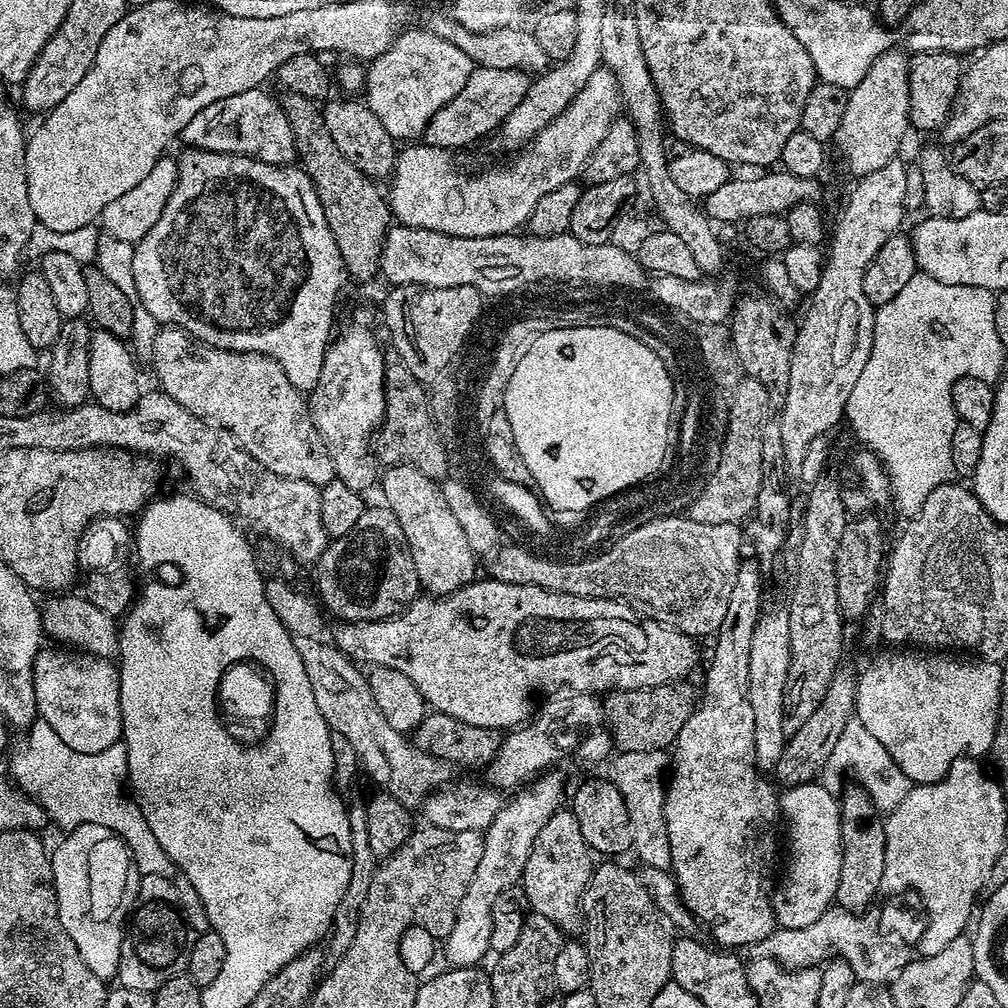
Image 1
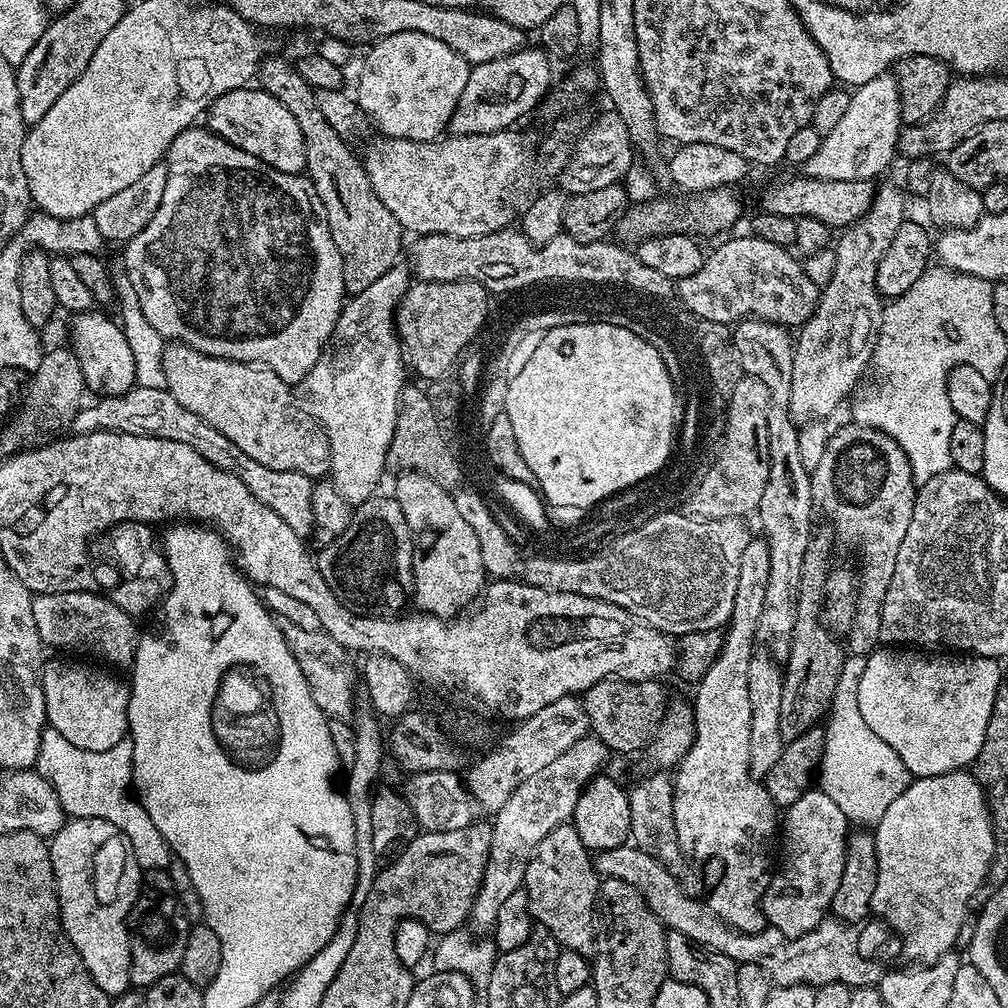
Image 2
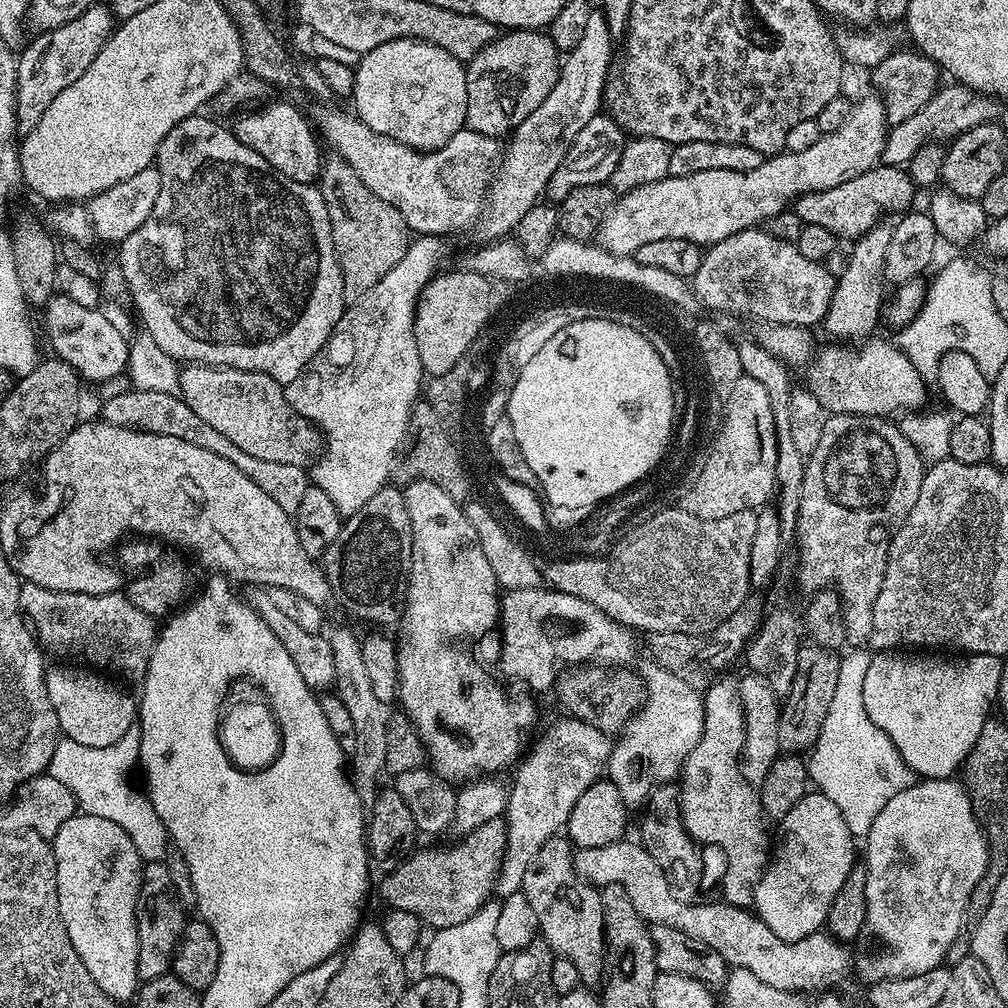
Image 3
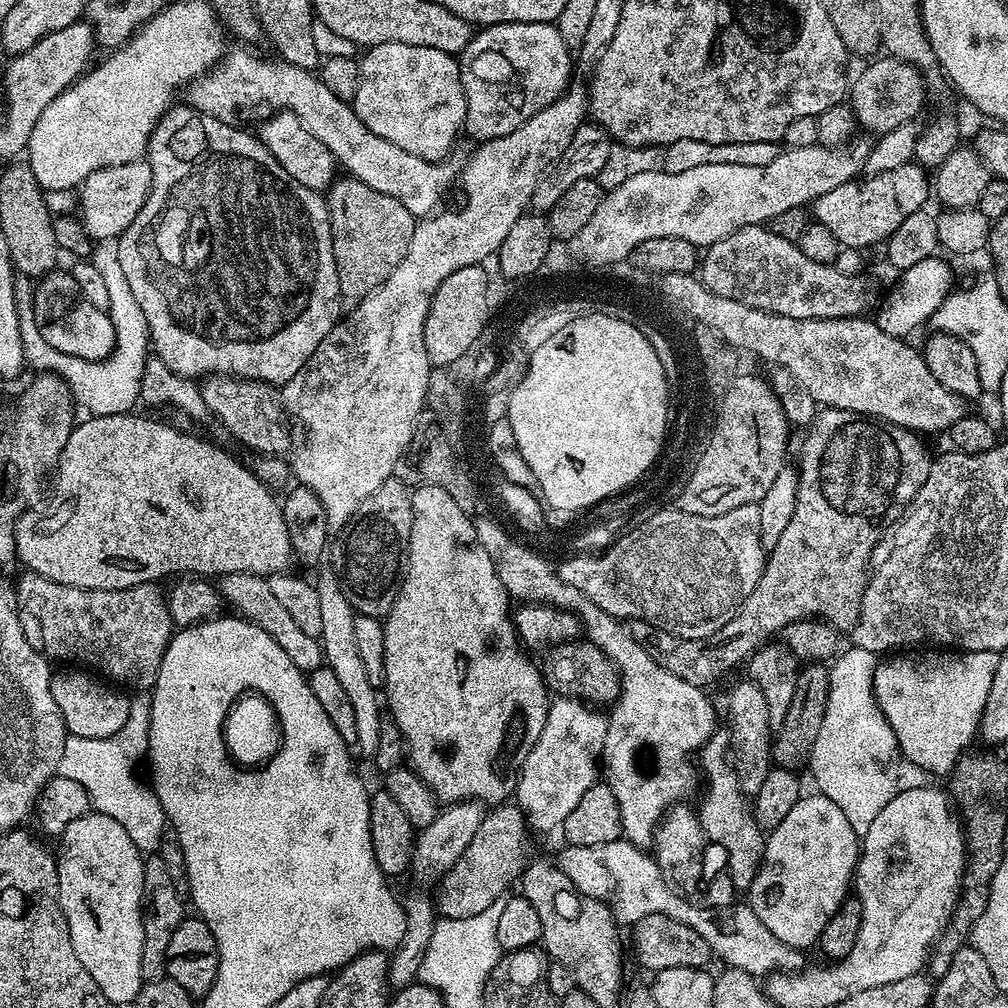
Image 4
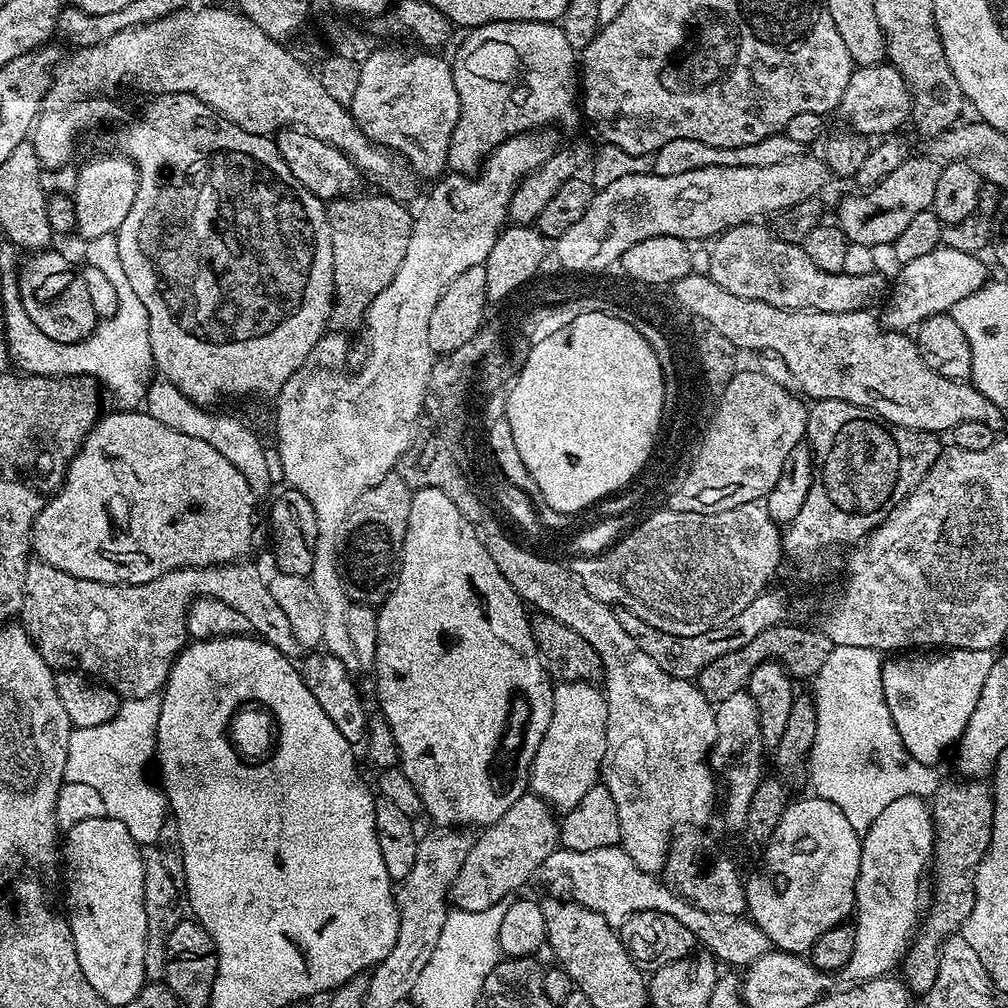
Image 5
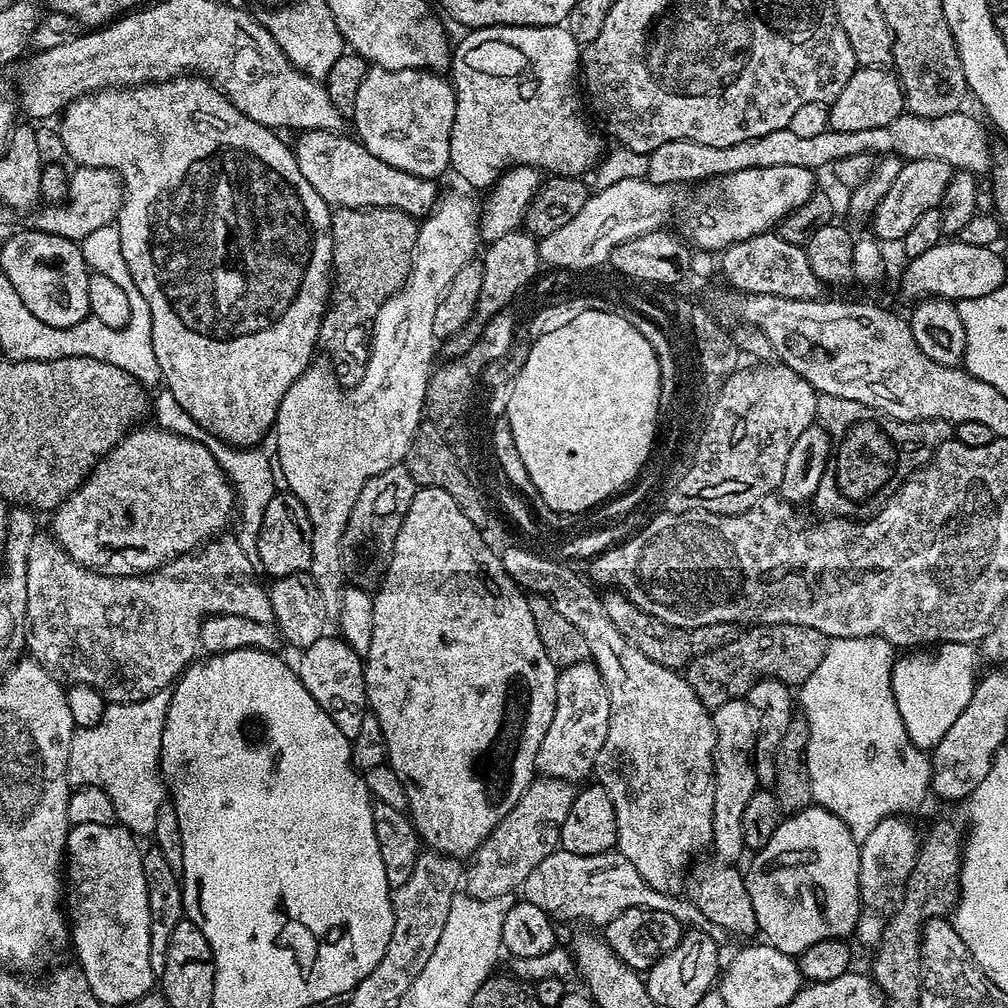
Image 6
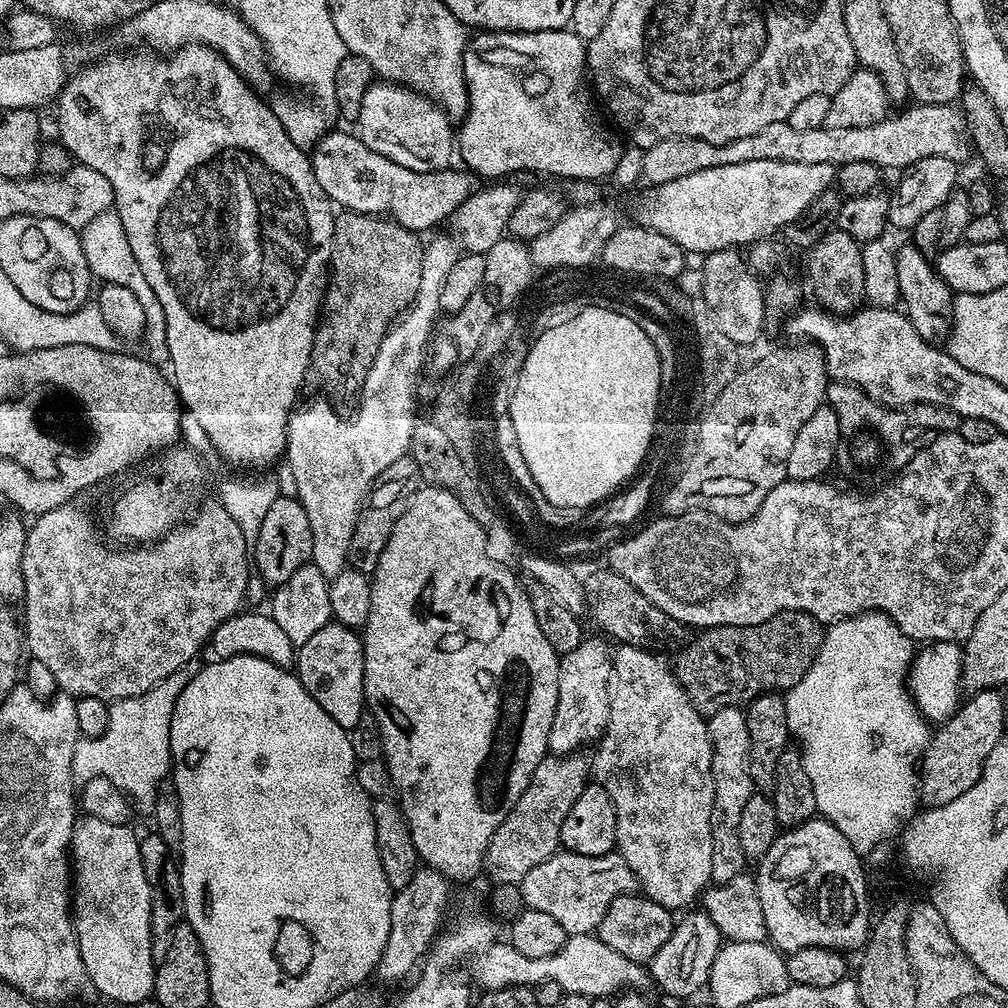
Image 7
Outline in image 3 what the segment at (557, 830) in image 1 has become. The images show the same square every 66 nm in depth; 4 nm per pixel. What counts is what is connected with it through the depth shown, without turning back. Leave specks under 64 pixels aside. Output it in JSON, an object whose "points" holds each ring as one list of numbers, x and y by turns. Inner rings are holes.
{"points":[[567,835,552,836,534,854,530,870,526,870,522,889,526,902,538,918,540,936,556,956,570,958,578,969,580,983,596,986,604,975,604,907,601,889,576,873,572,861,574,845]]}

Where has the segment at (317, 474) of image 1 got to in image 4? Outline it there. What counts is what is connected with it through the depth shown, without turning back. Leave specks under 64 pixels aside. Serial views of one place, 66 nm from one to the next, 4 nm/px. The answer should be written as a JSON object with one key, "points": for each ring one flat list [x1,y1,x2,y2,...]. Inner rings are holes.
{"points":[[217,374,207,377,199,385,199,392,211,419,216,419,238,443,245,444,250,451,280,458,288,447,293,447,292,432,288,429,290,417,284,410,281,393,273,385,263,380,241,380]]}

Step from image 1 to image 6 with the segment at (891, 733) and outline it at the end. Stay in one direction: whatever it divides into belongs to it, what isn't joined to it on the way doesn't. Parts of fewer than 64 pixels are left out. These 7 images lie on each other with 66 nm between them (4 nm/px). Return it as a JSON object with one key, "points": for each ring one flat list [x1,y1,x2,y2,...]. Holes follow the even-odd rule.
{"points":[[962,642,921,646,895,657,892,666,894,702,915,748,935,748,938,742,942,742,946,730,954,726,958,714,966,710,966,702,970,702,970,694,974,694,978,679,976,660,977,645]]}

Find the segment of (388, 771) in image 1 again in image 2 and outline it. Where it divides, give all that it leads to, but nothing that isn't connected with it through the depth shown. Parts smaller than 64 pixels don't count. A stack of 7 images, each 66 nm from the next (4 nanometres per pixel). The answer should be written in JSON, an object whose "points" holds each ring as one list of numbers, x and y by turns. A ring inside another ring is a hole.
{"points":[[279,621,282,638,286,638,286,646,290,646,290,654,302,666,302,678,306,678,306,686,310,686,310,698,318,702,325,716,333,720,351,717,352,695,358,692,358,672,352,669,348,649,338,646,330,634,322,630,301,630,294,622]]}

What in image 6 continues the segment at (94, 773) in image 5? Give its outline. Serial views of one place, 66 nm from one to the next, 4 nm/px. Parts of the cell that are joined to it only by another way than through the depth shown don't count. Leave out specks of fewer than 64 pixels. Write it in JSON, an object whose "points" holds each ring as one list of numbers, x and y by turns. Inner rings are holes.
{"points":[[168,688,158,690,158,694,150,694,150,698,142,698,138,702,130,702,129,704,108,704,104,709,101,720,96,725,89,728,77,727,76,732,72,736,70,742,70,758,68,759,68,783,72,786,89,784,90,786,98,786,102,790,106,790,106,794,110,798,110,802,116,811,116,820,129,832,137,837,143,838,152,833,154,826,158,822,158,806,162,806,166,802,166,785,160,775,160,751,162,750,162,730,166,726,166,714,170,710,171,691]]}

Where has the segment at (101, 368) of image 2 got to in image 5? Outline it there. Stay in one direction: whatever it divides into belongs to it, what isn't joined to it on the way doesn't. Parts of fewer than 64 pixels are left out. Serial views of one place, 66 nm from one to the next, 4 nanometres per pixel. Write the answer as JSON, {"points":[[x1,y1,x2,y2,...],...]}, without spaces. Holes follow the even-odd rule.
{"points":[[37,251,19,265,22,305,31,321,47,337,57,342,77,343,94,331,98,317,90,303,83,275,72,269,71,262,62,253,52,251]]}

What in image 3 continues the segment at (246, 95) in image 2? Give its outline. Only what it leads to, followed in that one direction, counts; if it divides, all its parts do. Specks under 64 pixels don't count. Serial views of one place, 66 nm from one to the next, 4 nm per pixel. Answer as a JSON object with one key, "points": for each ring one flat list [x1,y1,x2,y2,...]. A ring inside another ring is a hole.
{"points":[[284,100,278,101,277,104,267,104,260,106,265,108,260,108,257,112,248,112,237,118,234,131,238,142,262,154,262,158,286,178,315,185,322,167,322,155,320,156,320,148,316,145,318,138,309,117,307,120,294,105,287,104]]}

